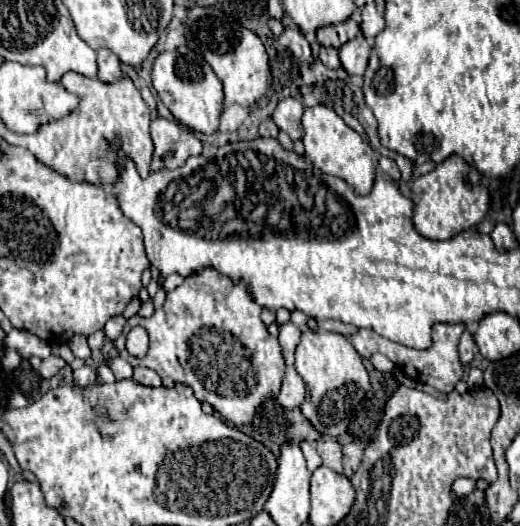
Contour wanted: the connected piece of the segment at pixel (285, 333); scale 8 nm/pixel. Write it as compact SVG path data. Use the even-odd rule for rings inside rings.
M292 322L280 324L278 328L280 328L278 342L280 342L280 346L282 346L282 352L284 352L284 356L286 356L288 360L292 360L294 350L296 350L296 346L298 346L298 342L300 342L300 334L302 334L302 332L300 332L300 328L294 326Z

